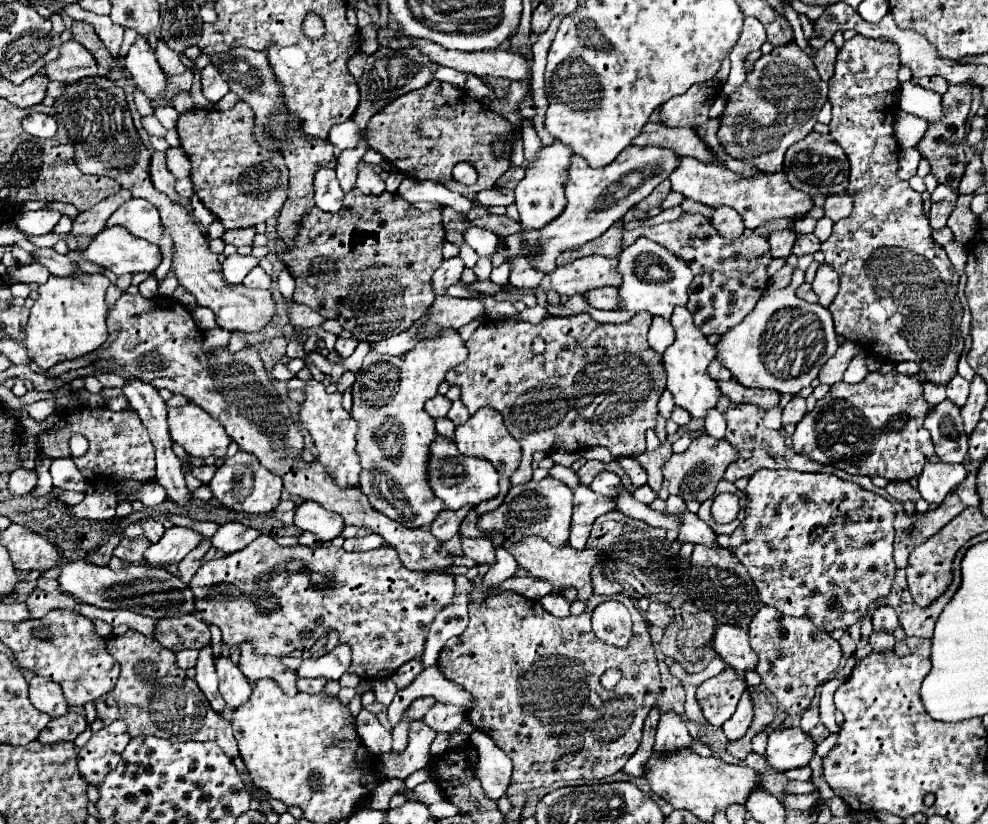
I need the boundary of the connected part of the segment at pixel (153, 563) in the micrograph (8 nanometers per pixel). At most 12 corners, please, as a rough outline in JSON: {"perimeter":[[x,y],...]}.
{"perimeter":[[170,528],[144,552],[142,566],[178,564],[200,544],[190,528]]}

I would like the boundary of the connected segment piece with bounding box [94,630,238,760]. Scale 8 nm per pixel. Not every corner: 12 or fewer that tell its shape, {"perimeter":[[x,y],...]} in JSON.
{"perimeter":[[136,630],[108,640],[116,688],[94,702],[132,736],[212,740],[238,756],[174,650]]}

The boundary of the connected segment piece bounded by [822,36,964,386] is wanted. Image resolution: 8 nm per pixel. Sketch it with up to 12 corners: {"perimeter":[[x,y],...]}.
{"perimeter":[[838,52],[856,208],[822,242],[836,332],[946,386],[960,276],[896,176],[900,60]]}

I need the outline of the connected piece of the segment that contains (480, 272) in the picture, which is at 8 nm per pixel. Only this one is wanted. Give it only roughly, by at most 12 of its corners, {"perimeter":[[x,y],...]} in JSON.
{"perimeter":[[480,258],[474,274],[488,280],[492,272],[490,258]]}

